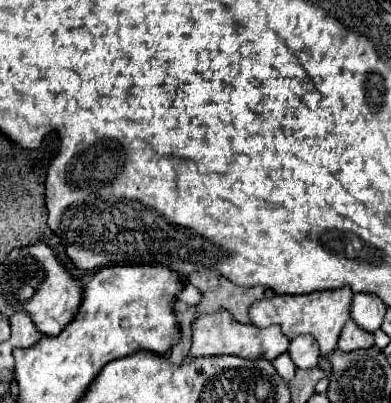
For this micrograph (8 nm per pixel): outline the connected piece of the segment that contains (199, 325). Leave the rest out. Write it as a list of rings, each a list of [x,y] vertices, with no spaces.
[[[225,308],[215,314],[197,314],[195,320],[191,322],[191,330],[193,330],[193,344],[191,344],[189,358],[235,354],[235,356],[245,356],[251,360],[261,358],[261,356],[267,360],[275,360],[279,354],[287,352],[287,348],[289,348],[289,338],[277,326],[257,328],[253,324],[241,324],[241,322],[233,320],[229,316],[229,312],[225,312]]]

